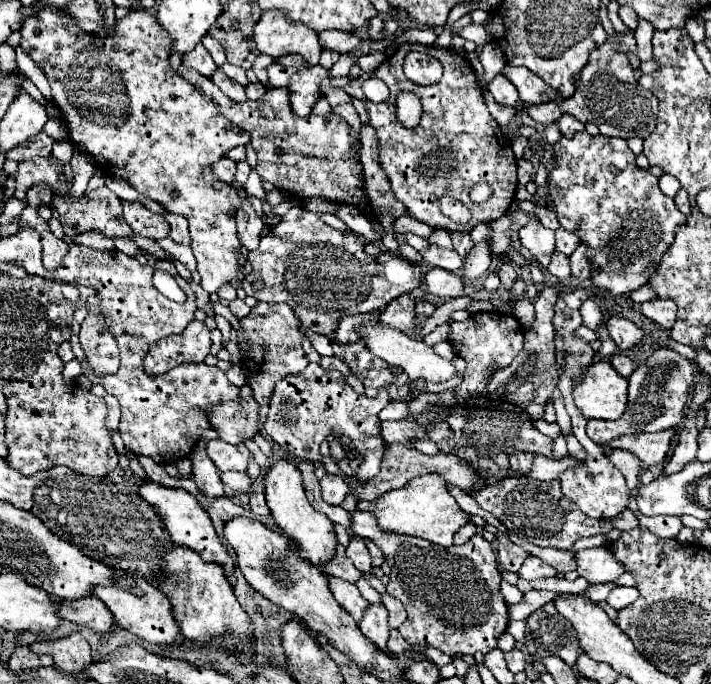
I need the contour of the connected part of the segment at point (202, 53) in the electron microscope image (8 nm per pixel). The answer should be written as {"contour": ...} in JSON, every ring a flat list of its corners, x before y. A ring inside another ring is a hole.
{"contour":[[198,43,190,53,186,53,184,57,184,65,188,69,196,69,198,73,202,73,204,77,212,77,212,73,218,69,210,57,210,53,206,53,206,49,202,49,202,45]]}

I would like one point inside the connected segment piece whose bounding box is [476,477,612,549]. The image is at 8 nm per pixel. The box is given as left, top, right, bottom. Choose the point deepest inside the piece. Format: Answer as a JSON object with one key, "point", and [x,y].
{"point":[536,512]}

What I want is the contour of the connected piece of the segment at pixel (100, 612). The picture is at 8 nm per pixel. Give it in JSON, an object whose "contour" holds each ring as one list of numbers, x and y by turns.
{"contour":[[84,597,78,601,60,601,58,615,76,623,78,627,88,627,102,637,110,633,114,625,114,617,110,609,98,597]]}

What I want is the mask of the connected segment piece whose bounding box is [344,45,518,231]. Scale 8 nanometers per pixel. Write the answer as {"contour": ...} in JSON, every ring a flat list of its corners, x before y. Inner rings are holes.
{"contour":[[400,45,394,55,390,55,378,69,370,71,372,77,382,79,390,89,390,99,386,103,370,103,366,101,360,85,366,79,366,75,360,75,358,79,350,81,350,85,344,89,350,97,358,97,364,101,370,125,376,131,378,137,378,163,384,169,392,193,402,205,406,207,408,215,412,215,418,221,428,223,434,229,448,229,448,231,468,231,478,223,494,221,502,217,508,207,514,201,514,193,518,187,516,181,516,159,510,149,510,139,506,139,500,125,490,115,482,89,476,81,474,69,470,69,470,63,458,55,452,49,440,49,440,47,426,47,426,45],[408,51,422,51,422,53,446,53,438,55,444,75,438,83,420,87,410,83,402,71,402,63],[400,91,412,91,420,97,422,103,422,117,418,127,406,129,396,119,396,95],[476,183,488,183,494,187,494,197,490,197,484,203,474,203,470,199,470,189],[452,195,454,199,462,201,470,213,472,219,466,225,452,223,448,217,440,211,440,197]]}

